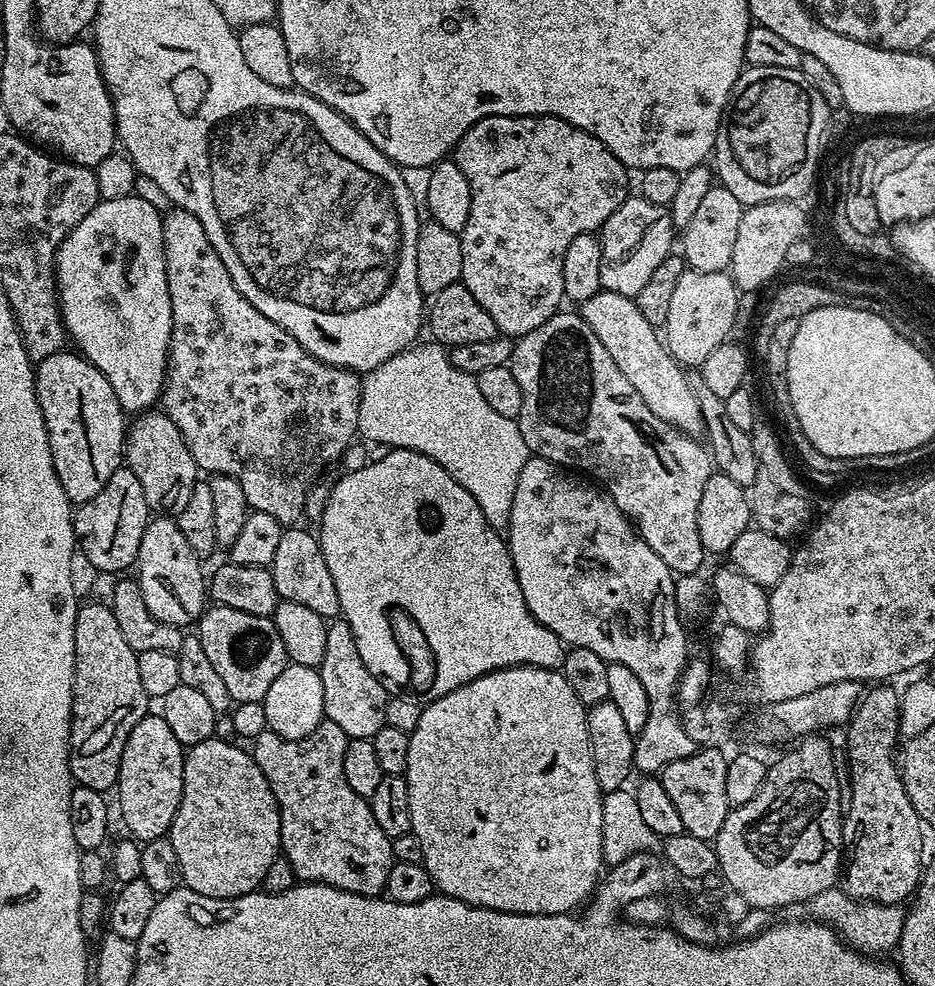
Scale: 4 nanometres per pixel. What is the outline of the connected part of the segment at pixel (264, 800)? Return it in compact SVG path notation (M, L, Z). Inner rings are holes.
M210 739L206 742L198 742L187 749L184 758L184 793L182 802L174 814L174 822L170 829L170 838L174 842L174 850L178 853L178 866L182 866L182 884L183 887L194 890L203 896L209 896L215 900L233 900L236 896L245 896L251 892L257 891L263 885L266 878L266 870L270 867L270 862L274 862L276 857L281 855L280 847L280 807L276 805L274 794L262 774L258 770L256 760L252 757L251 751L239 748L239 743L231 740Z

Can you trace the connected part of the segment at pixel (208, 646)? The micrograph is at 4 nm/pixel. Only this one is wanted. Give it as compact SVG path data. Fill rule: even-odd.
M212 604L205 607L204 615L198 621L198 635L210 663L216 668L222 682L230 689L230 698L236 704L263 701L266 690L270 690L274 678L278 678L278 674L282 674L284 667L290 663L286 646L282 646L282 634L278 634L278 626L272 616L248 614L246 610L236 610L234 606Z

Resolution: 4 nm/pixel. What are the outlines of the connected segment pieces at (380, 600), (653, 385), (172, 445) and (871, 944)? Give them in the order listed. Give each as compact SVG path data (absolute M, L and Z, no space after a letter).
M393 448L385 453L381 460L376 460L365 468L356 468L353 472L346 473L337 484L333 483L328 505L318 520L320 549L326 558L326 566L330 566L330 574L334 574L334 586L338 586L340 616L350 626L354 642L358 642L358 654L362 654L366 670L379 676L393 689L396 687L396 690L403 690L413 697L430 701L458 690L462 685L477 680L487 672L497 672L500 668L531 664L534 668L559 669L564 662L565 645L549 628L534 618L520 589L516 568L512 565L512 553L508 550L505 537L488 525L470 490L461 486L445 468L438 466L438 462L434 462L426 454L412 452L409 448Z
M601 290L594 294L594 298L579 305L578 314L594 330L626 378L630 378L630 386L642 394L642 402L646 402L646 406L650 406L650 410L654 410L662 422L693 438L705 435L700 396L688 381L689 373L668 351L661 333L642 316L633 297Z
M145 410L133 420L136 421L133 424L131 421L126 432L126 467L138 478L153 513L181 512L186 502L190 502L190 494L194 494L198 482L198 469L186 446L186 438L182 438L182 430L174 426L163 410Z
M833 886L822 890L806 905L807 915L811 919L835 928L840 939L850 948L865 954L884 954L897 947L902 934L902 922L905 909L894 904L874 904L867 900L854 900L839 887Z

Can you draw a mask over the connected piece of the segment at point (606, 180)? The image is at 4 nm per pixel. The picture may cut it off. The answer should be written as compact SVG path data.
M487 116L482 118L474 122L474 126L466 130L466 134L462 134L462 138L456 143L454 149L454 159L458 170L466 174L466 182L470 182L470 198L472 199L470 218L466 218L466 226L463 232L459 233L462 248L460 280L466 286L466 290L470 290L474 298L478 298L478 306L482 306L482 310L486 310L486 314L494 318L497 333L509 338L519 338L530 334L530 330L538 330L538 326L542 326L551 316L561 311L563 304L560 303L565 303L566 300L562 284L562 264L566 258L566 250L570 250L570 242L574 242L578 234L599 233L610 218L610 214L614 214L614 210L618 210L618 206L622 206L622 202L628 199L630 195L629 169L625 168L624 163L605 144L598 142L594 134L586 134L586 130L575 128L573 124L559 120L556 116Z

